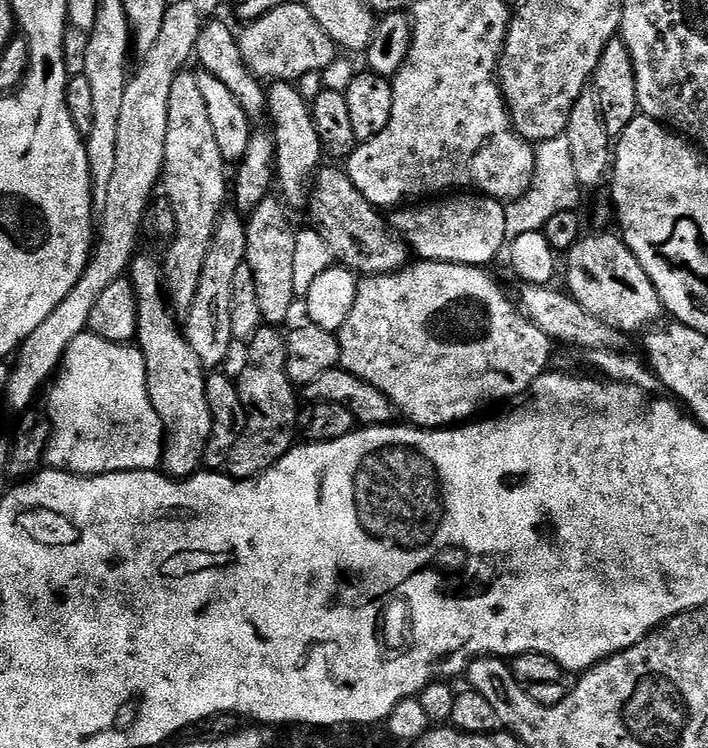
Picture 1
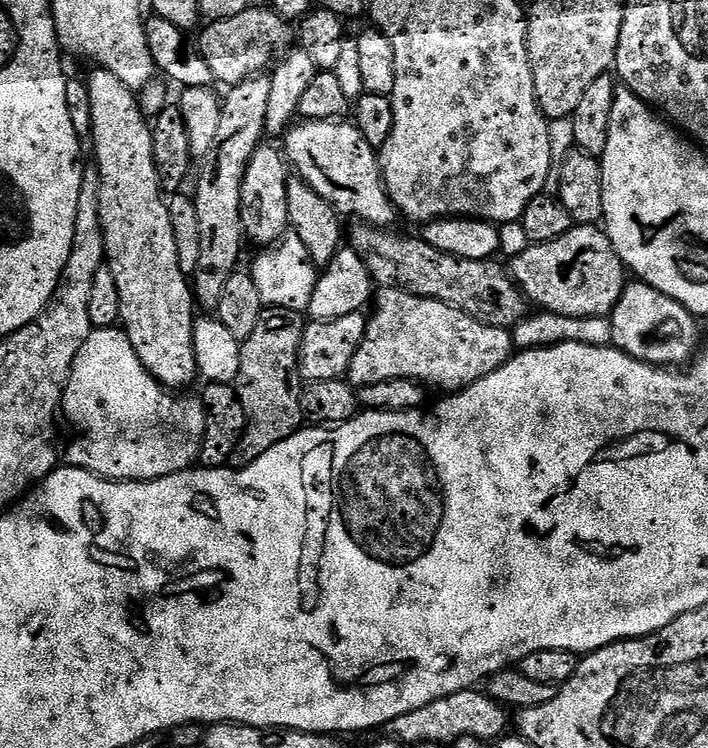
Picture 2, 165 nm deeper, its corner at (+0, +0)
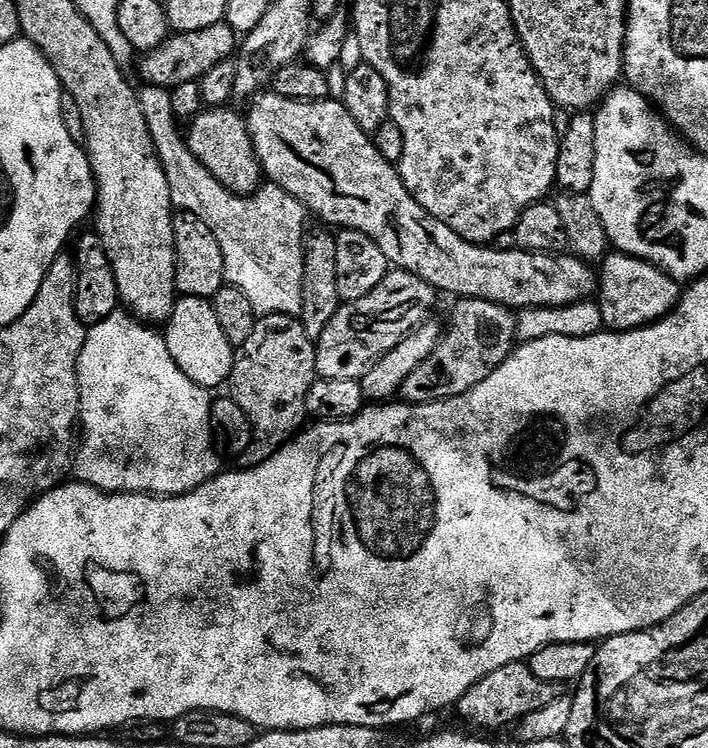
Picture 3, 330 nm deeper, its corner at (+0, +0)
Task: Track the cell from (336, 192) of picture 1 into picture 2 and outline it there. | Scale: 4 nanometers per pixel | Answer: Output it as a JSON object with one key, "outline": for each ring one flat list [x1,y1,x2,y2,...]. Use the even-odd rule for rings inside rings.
{"outline":[[353,223,350,246,366,262,373,281,381,289,397,288,420,296,423,300,441,300,482,322,486,326,511,329,519,320,529,315,530,304,520,287,512,278,507,267,499,264,499,259,471,260,461,256,451,256,434,250,422,238,399,236,388,228,378,228,375,224]]}

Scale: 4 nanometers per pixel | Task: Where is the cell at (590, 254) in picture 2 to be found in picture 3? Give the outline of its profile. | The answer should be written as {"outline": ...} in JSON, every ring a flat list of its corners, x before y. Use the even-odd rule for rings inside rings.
{"outline":[[261,94,251,101,250,107,252,107,252,109,246,112,250,138,254,142,254,150,256,151,256,157,260,160,263,175,267,177,271,183,278,185,282,190,286,190,286,194,298,198,298,202,302,202,313,217,321,216,321,218,325,220,321,220,325,225,333,226,332,224,337,224,337,229,366,234,375,242,378,250,382,250,382,254,386,254,389,265,391,265,393,269,409,272,418,278,422,278,426,283,432,285,437,293,444,294,444,292,449,292,452,298,485,300,486,302,501,304,513,310,519,310,521,308,561,308,562,306,570,306,571,304,577,304,579,300,589,299,589,297,597,291,598,276,594,271,593,265,578,259,578,257,574,255,549,254,546,252,521,252,519,250,500,252,493,246,471,244,468,240,463,240,458,234,454,234,454,230,450,230,450,226,438,222,438,218,434,218,429,212,422,210,422,206,418,206,418,202,406,190,397,165,386,162,386,158,382,158,382,154,378,154,373,137,369,135,369,133,364,132,358,126,358,122,354,122,354,118,350,118,346,106,339,99,329,98,327,100,319,100,313,104,307,104,301,100,287,100,275,94]]}

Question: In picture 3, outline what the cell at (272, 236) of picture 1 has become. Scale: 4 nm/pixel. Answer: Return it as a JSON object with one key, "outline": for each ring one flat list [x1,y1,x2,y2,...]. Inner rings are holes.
{"outline":[[221,106,200,112,191,121,192,129,186,132,188,149,198,162,202,162,202,166,206,166,206,170,210,170,210,174,214,174,214,178,218,178,218,182,222,182,222,186,226,186,226,190,236,196,250,196,262,186,260,160,256,157,247,119,230,109]]}

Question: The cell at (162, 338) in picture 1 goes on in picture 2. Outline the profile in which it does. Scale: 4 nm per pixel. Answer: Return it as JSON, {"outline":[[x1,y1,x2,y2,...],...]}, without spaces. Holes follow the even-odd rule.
{"outline":[[96,68,92,77,87,77,90,94,90,118,92,119,92,152,96,155,94,167,100,175,100,225,104,235,104,254,114,282,118,282,120,324,130,338,134,354,146,366,159,384,169,390,184,390,192,379,197,379,192,331,194,297,189,277,178,262,178,248,174,246,174,226,170,222,168,200,161,191,158,172,151,154,152,129,140,108,140,101,133,89,126,87,110,70]]}

